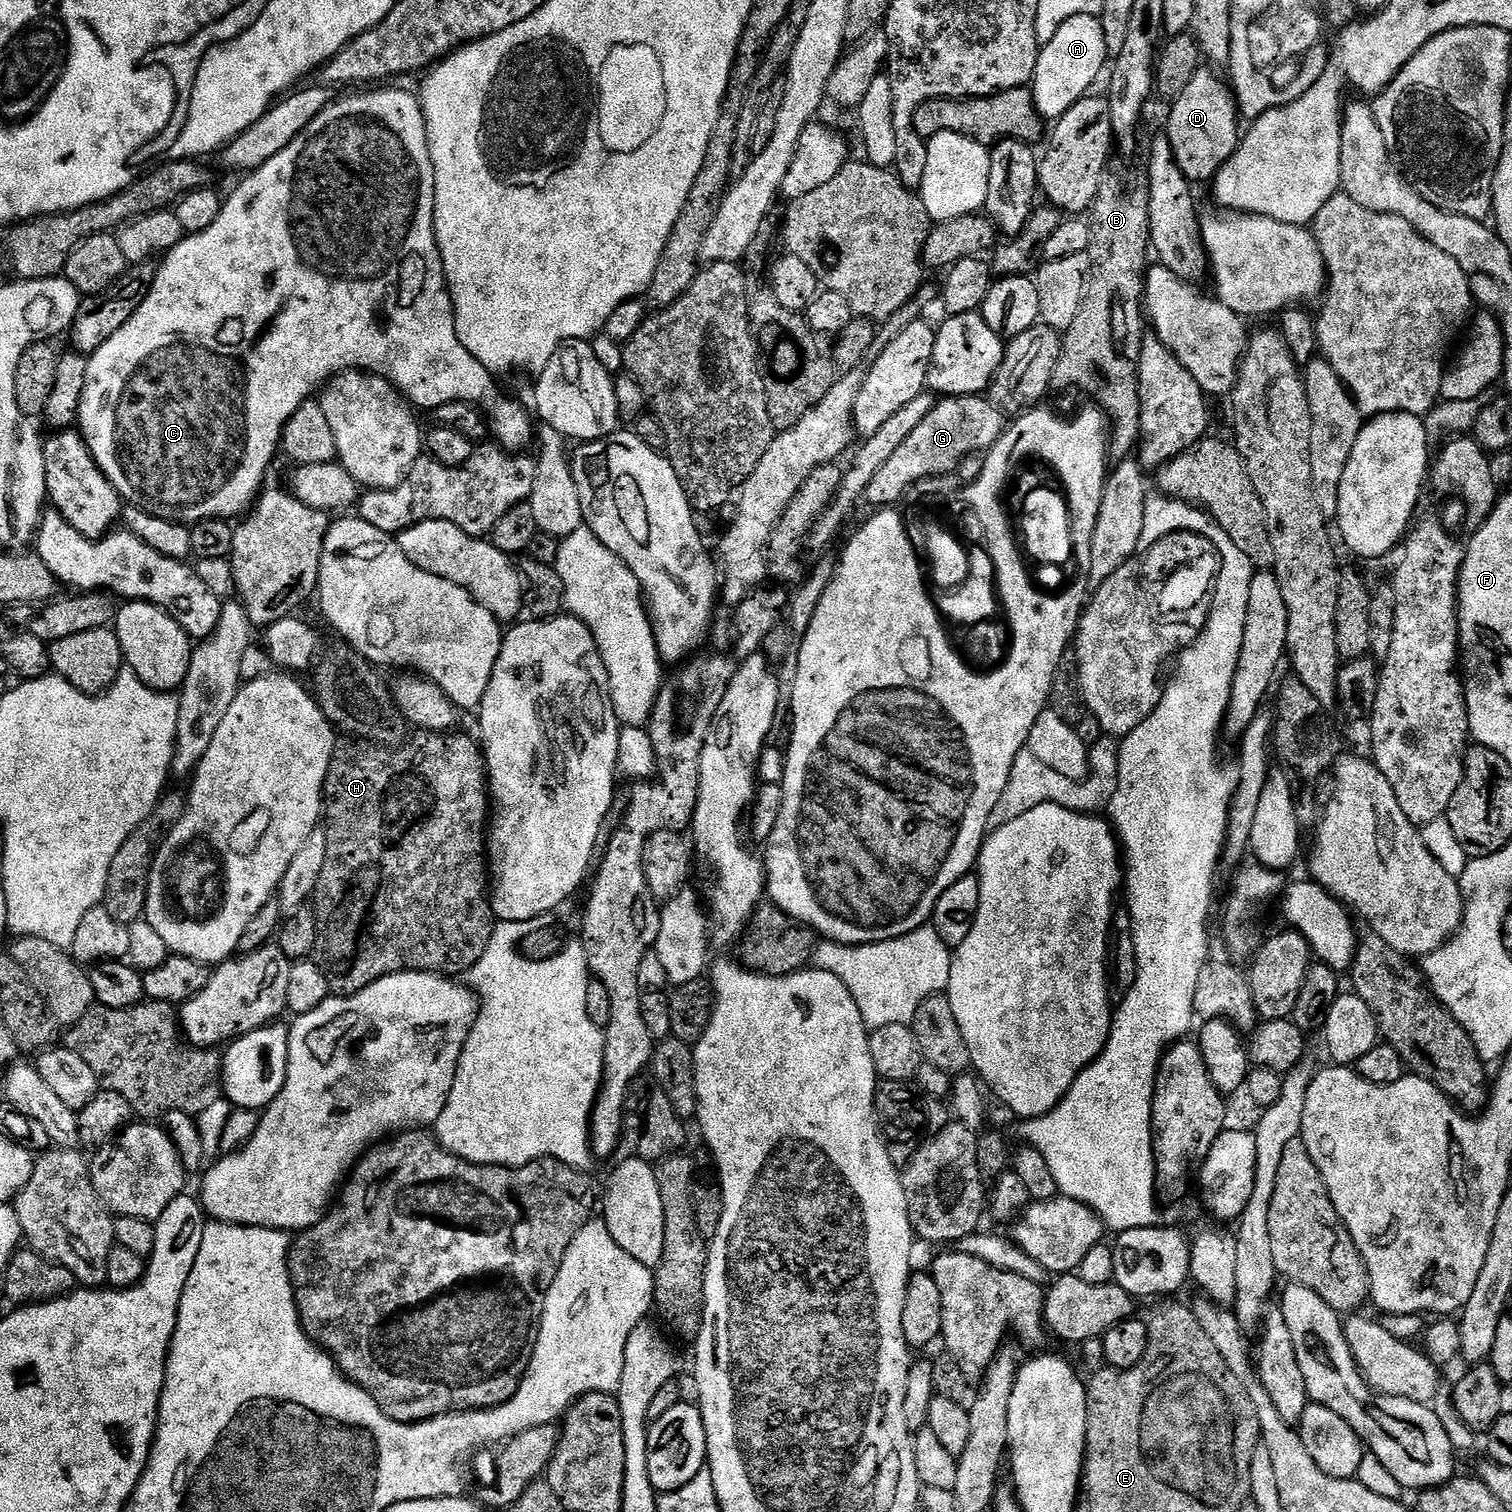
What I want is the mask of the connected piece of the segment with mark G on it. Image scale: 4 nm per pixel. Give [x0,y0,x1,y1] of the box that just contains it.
[864,396,1006,506]

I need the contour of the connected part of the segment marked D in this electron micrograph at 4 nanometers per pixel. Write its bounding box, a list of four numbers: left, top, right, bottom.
[1166,70,1242,182]

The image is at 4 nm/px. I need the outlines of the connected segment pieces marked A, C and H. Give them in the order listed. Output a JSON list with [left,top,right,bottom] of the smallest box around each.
[[1030,14,1109,122],[78,86,534,526],[314,732,494,996]]

